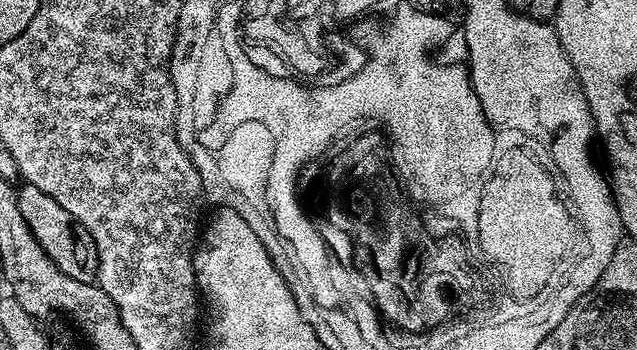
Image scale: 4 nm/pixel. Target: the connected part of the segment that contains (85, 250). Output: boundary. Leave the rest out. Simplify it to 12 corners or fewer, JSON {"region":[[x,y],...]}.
{"region":[[16,192],[30,233],[74,281],[96,283],[90,233],[50,193]]}

